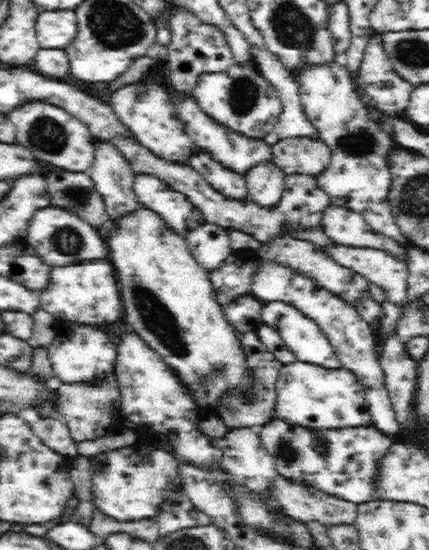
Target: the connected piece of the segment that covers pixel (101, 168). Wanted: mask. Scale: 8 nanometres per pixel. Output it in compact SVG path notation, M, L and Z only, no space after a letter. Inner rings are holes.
M100 139L95 140L98 141L97 153L94 164L87 171L87 174L94 182L95 188L102 196L105 205L107 213L107 225L105 230L112 232L119 229L119 225L121 225L120 221L122 221L123 218L129 216L130 213L137 212L138 209L142 208L142 205L133 190L135 173L131 170L126 159L122 157L122 154L120 154L118 149L115 149L114 146L107 145L106 141L101 141Z

